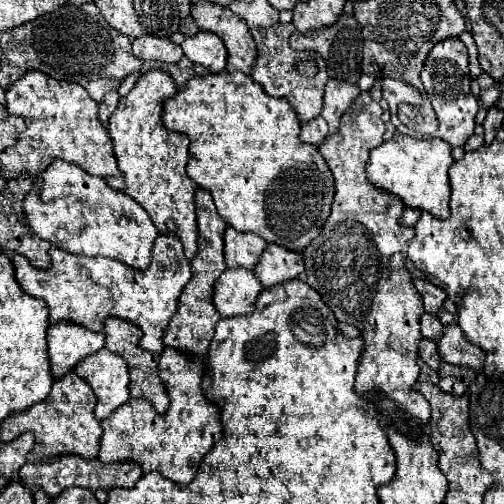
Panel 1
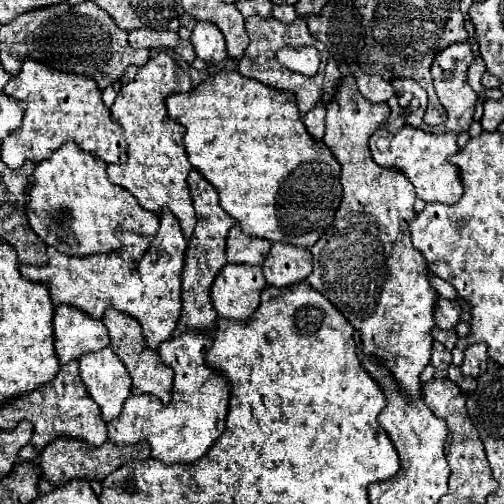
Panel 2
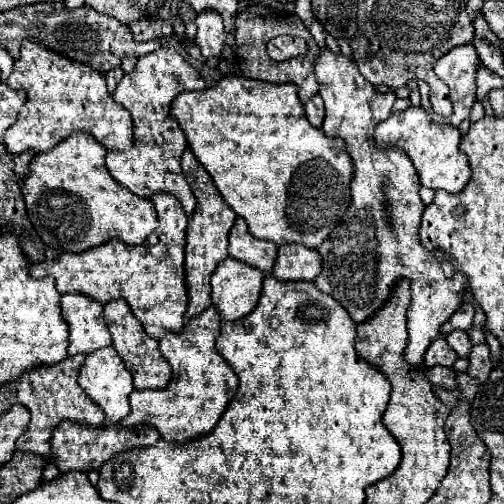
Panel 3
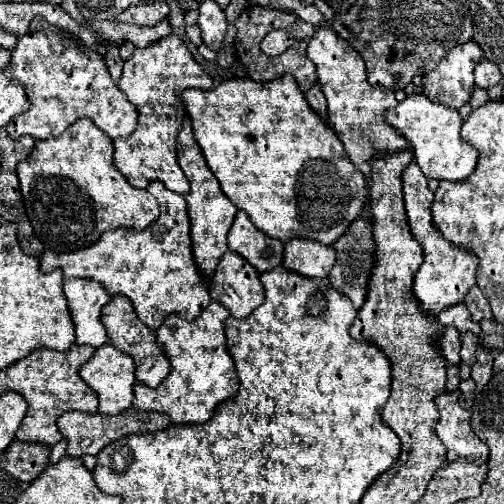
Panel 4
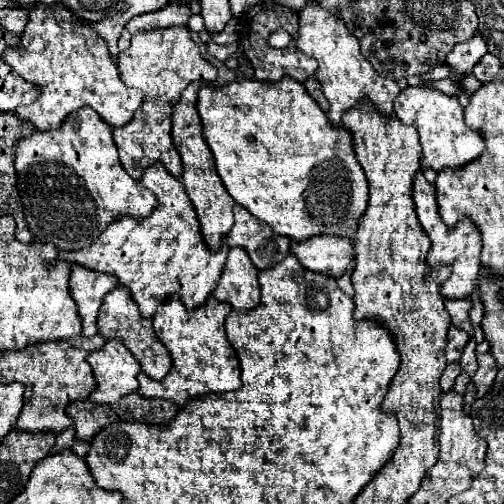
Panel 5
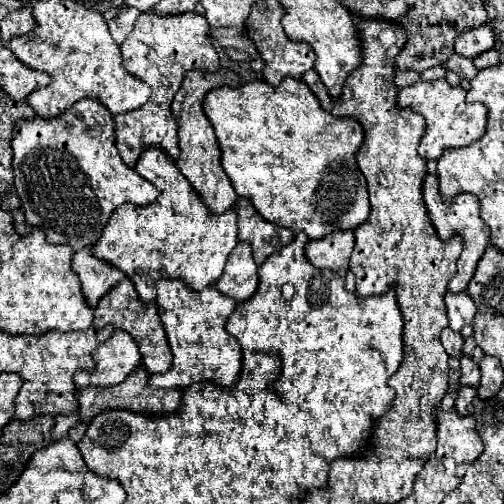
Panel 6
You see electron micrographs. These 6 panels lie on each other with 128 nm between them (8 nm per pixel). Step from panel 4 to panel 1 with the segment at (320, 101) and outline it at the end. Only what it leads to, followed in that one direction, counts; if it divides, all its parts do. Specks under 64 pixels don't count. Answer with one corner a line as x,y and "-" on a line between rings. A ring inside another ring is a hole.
318,116
318,118
314,118
312,122
302,124
300,140
306,142
306,144
318,146
318,144
326,138
326,134
328,134
328,124
326,124
326,120
324,120
322,116

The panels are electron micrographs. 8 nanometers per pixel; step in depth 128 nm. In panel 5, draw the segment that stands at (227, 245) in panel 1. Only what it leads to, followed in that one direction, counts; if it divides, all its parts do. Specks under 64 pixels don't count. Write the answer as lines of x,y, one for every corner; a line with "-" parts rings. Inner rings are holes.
234,206
234,220
236,222
226,238
228,246
244,248
258,270
272,268
272,264
278,264
288,256
290,240
274,234
268,224
256,220
244,206

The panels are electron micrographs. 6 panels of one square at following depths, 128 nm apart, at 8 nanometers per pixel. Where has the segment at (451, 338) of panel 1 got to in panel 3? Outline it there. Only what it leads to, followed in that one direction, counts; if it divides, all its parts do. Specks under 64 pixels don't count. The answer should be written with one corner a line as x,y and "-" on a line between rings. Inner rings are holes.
478,344
472,348
470,356
468,356
468,376
472,378
478,378
480,382
484,382
492,370
492,360
490,360
490,350
488,350
488,344

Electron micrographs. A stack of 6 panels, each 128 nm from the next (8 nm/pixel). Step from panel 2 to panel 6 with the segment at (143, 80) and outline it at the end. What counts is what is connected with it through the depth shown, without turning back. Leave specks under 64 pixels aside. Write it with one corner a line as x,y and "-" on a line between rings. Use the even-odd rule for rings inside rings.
142,12
138,16
134,30
128,34
126,42
120,46
122,62
124,62
124,68
132,76
150,84
152,96
142,108
114,118
116,148
126,166
134,168
136,160
140,158
144,148
150,148
150,146
164,150
174,162
178,160
178,156
180,156
178,136
176,136
178,124
176,124
176,120
172,120
174,116
172,116
170,104
172,104
174,94
178,92
186,72
190,72
190,70
214,72
220,68
220,60
212,46
212,38
210,38
208,30
210,30
210,26
208,26
206,18
196,12
186,12
182,16
162,16
162,18

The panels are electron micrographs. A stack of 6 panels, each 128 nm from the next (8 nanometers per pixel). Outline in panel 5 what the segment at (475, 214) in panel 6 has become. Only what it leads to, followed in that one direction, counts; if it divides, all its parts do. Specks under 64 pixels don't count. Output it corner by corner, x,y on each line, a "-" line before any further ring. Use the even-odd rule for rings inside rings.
416,172
414,180
412,180
412,200
414,200
414,206
416,206
418,222
432,242
432,248
430,248
428,258
426,258
426,262
428,262
426,276
430,276
440,266
450,266
452,268
450,278
440,284
442,296
452,298
452,300
454,298
468,298
478,288
478,276
480,276
480,260
478,258
480,258
480,250
482,250
480,232
474,228
474,222
468,220
468,218
460,220
454,230
448,230
446,224
442,224
440,214
438,214
438,204
436,204
436,198
434,198
434,186
428,184
428,180
424,178
422,172

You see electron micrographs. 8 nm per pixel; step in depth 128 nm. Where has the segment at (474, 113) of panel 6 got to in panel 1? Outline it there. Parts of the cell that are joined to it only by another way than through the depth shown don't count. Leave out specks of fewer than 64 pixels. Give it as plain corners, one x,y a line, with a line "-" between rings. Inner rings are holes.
394,134
394,138
390,138
388,142
380,144
370,152
370,162
366,172
368,172
368,182
374,188
398,196
404,202
404,206
418,208
440,220
446,220
450,216
448,168
452,164
454,164
452,146
446,140
440,138
416,140
404,134

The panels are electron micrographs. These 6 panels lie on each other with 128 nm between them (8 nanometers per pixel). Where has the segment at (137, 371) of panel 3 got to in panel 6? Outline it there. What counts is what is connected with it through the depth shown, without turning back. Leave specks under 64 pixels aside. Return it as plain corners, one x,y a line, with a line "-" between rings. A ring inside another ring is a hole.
124,278
112,290
108,290
108,294
104,294
100,304
96,306
96,310
94,310
94,326
104,328
106,324
110,324
110,326
114,326
118,330
124,330
130,336
134,336
134,340
136,340
136,344
140,348
142,366
146,368
146,372
164,374
172,366
172,354
170,354
170,346
166,342
166,332
164,332
160,316
158,316
158,308
156,308
156,304
140,302
130,278

